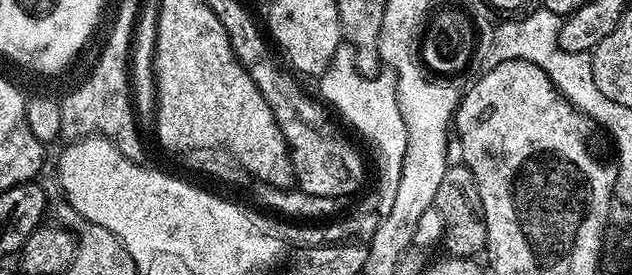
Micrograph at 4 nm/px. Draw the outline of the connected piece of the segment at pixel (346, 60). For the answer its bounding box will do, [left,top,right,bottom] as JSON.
[318,43,408,200]

